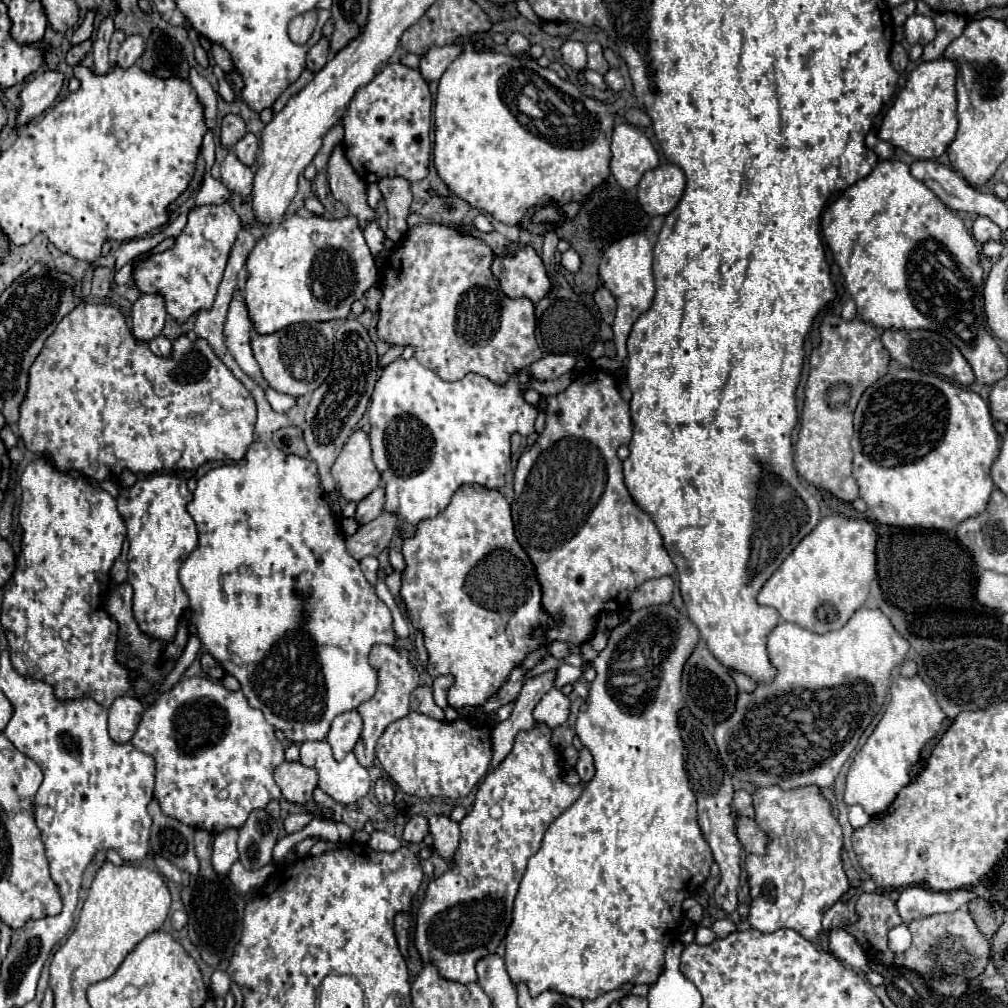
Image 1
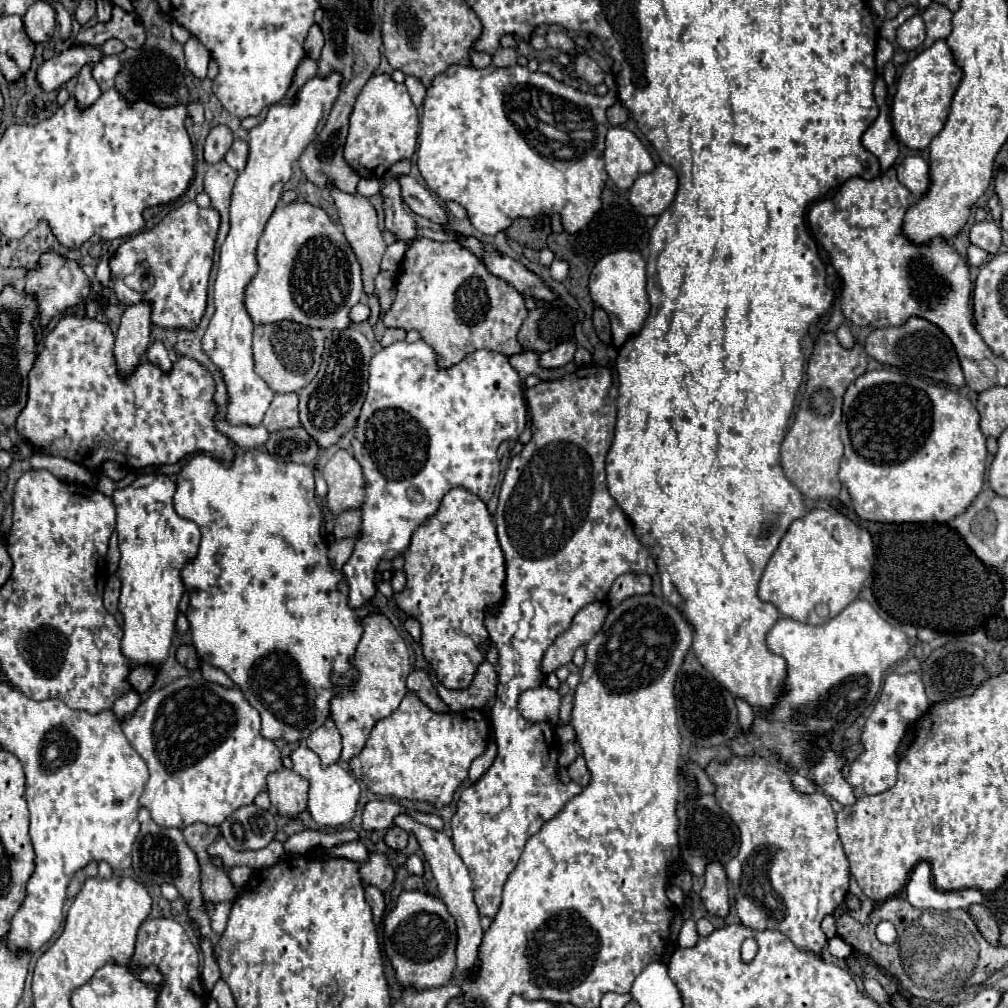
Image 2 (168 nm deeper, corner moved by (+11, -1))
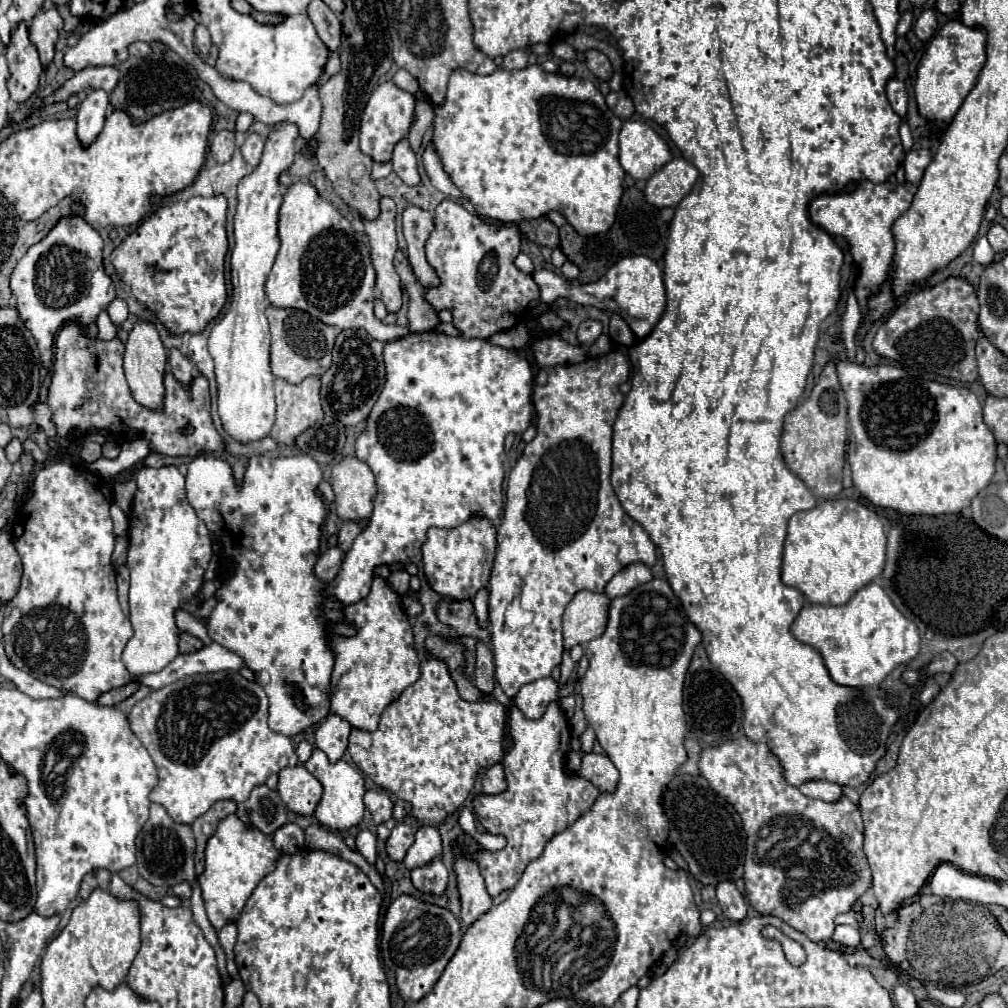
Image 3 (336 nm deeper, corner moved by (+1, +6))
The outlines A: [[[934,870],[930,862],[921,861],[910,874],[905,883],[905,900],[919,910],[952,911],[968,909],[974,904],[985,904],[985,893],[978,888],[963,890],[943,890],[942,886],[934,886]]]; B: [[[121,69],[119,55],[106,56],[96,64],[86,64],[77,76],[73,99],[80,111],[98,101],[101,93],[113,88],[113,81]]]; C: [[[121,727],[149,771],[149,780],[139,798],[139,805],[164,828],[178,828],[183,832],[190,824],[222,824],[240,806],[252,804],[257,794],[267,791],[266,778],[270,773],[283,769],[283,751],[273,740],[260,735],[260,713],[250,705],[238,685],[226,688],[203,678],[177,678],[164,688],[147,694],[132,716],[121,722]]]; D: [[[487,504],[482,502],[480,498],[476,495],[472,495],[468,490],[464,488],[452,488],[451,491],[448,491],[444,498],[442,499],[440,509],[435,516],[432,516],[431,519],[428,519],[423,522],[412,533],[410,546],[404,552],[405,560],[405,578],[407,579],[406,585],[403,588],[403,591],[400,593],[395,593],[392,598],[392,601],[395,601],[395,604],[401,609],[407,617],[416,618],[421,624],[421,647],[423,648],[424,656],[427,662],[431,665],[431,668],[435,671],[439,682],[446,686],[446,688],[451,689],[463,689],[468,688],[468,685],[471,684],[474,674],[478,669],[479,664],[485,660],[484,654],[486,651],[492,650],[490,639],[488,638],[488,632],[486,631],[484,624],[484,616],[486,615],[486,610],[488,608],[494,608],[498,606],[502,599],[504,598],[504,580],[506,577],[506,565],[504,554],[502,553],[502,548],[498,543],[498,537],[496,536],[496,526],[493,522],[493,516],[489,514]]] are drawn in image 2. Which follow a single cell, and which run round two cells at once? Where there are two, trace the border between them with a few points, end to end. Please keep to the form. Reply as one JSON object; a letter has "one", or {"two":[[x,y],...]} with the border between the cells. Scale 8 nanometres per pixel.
{"A":"one","B":{"two":[[93,64],[91,77],[101,92]]},"C":"one","D":"one"}

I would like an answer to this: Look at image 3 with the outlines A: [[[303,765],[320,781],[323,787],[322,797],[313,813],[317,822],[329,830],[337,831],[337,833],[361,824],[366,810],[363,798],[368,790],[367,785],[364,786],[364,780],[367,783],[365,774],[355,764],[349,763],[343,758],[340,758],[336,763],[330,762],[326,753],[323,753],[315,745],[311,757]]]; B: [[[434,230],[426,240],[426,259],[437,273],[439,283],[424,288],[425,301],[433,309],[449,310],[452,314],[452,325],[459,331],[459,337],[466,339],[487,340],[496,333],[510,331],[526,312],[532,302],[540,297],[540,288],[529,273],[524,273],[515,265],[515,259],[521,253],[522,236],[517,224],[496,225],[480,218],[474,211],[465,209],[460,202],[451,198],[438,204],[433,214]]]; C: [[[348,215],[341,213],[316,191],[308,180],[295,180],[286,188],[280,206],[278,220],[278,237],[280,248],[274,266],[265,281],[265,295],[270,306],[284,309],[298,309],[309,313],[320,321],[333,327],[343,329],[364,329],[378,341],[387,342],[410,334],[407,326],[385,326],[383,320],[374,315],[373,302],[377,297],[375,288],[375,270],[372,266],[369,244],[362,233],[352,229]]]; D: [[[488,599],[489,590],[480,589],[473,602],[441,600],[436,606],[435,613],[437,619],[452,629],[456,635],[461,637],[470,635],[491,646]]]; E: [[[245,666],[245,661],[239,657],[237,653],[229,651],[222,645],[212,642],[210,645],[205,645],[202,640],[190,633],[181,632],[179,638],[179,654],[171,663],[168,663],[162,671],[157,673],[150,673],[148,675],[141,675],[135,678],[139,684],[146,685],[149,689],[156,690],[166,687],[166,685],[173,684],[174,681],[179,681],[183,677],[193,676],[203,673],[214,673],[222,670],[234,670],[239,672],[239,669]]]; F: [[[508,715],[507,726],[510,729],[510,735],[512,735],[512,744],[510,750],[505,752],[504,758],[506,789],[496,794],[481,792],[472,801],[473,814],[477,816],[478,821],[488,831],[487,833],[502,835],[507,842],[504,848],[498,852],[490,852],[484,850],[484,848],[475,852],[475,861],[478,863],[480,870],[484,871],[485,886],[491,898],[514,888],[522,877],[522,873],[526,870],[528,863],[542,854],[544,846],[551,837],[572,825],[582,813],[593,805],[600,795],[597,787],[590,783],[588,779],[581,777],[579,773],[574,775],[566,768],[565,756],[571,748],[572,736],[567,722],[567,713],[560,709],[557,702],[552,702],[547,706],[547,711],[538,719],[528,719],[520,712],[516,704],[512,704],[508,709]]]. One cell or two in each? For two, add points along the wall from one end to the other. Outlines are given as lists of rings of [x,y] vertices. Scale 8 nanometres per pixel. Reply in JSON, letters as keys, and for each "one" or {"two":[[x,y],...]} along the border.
{"A":"one","B":"one","C":"one","D":{"two":[[472,602],[477,623],[481,627],[488,628]]},"E":{"two":[[205,645],[193,652],[179,652]]},"F":"one"}

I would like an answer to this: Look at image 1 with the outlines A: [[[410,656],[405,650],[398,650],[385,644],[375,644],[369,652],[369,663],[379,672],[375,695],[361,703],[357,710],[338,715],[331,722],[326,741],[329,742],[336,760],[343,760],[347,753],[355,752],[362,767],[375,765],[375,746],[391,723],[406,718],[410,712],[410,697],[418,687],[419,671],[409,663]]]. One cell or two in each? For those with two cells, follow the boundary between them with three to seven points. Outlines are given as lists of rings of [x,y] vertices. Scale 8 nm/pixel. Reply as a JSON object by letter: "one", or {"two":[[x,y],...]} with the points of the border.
{"A":{"two":[[357,710],[362,718],[362,729],[352,749]]}}

